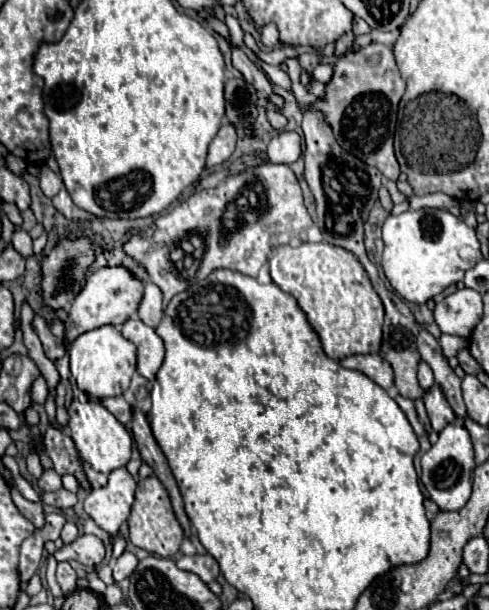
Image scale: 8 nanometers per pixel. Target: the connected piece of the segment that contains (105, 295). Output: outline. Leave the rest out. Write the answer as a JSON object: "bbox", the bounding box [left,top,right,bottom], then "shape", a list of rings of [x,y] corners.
{"bbox":[33,266,143,360],"shape":[[[103,266],[87,278],[85,290],[81,290],[81,294],[77,294],[77,298],[73,300],[73,306],[69,308],[69,318],[67,318],[67,324],[65,324],[67,332],[65,332],[63,340],[55,338],[49,332],[45,320],[39,318],[39,316],[35,316],[35,320],[33,320],[33,328],[43,342],[45,354],[51,360],[55,360],[65,352],[65,344],[71,342],[73,338],[77,338],[79,334],[83,334],[87,330],[93,330],[93,328],[99,328],[99,326],[105,326],[105,324],[111,324],[111,326],[117,326],[117,328],[123,326],[137,312],[137,308],[141,304],[141,298],[143,298],[143,282],[131,270],[127,270],[125,266]]]}

